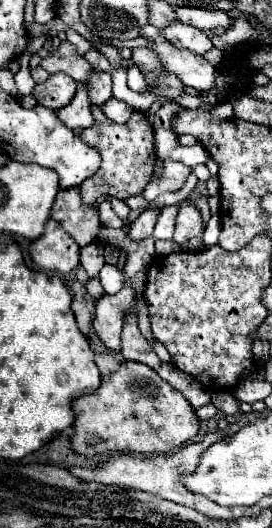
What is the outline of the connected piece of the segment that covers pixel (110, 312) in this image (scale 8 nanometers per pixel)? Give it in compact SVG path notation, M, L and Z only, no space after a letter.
M125 285L119 293L105 295L95 305L97 313L95 313L93 327L95 327L97 335L101 337L101 341L111 351L119 353L121 331L123 331L123 313L127 313L127 309L131 309L133 303L135 303L135 293L129 285Z

